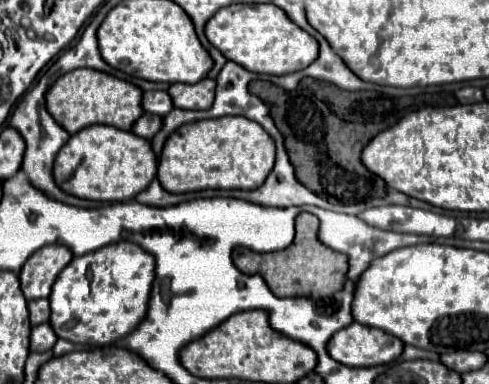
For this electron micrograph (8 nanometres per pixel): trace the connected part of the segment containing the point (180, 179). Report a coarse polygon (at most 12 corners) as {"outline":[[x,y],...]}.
{"outline":[[245,116],[183,124],[157,180],[173,194],[255,190],[275,142]]}

